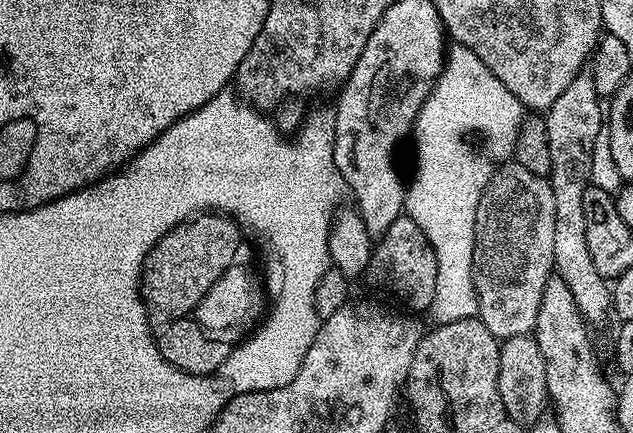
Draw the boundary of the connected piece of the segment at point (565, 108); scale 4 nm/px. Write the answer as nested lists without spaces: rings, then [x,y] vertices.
[[[581,70],[574,82],[570,82],[570,86],[566,86],[566,90],[554,98],[543,117],[552,167],[550,183],[554,190],[552,262],[558,279],[566,282],[578,310],[592,326],[610,316],[612,307],[609,281],[594,270],[594,262],[590,259],[590,246],[586,246],[586,210],[582,210],[582,194],[589,188],[592,178],[594,142],[601,139],[606,124],[606,112],[603,107],[600,109],[600,104],[602,98],[594,86],[591,71]]]

